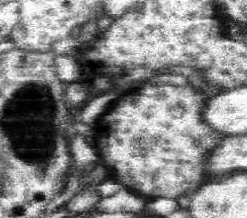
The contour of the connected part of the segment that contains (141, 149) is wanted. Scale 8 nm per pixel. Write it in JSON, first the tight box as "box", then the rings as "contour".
{"box":[93,83,231,200],"contour":[[[144,83],[139,88],[135,87],[132,93],[115,101],[103,118],[93,126],[94,148],[99,162],[108,169],[107,179],[118,182],[123,188],[145,199],[156,197],[174,200],[185,195],[186,190],[195,190],[206,184],[213,178],[208,162],[212,160],[212,155],[218,148],[231,138],[230,134],[220,132],[205,120],[210,102],[210,94],[189,83],[186,86]]]}

